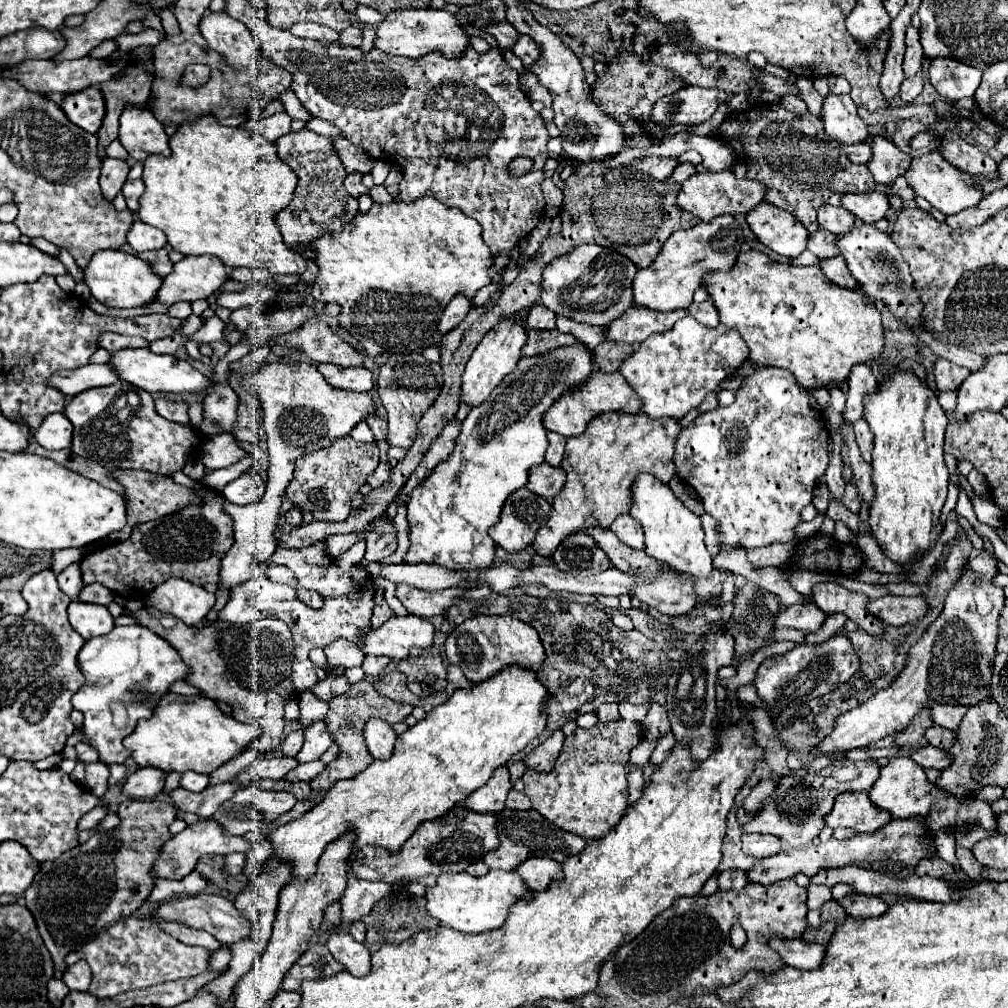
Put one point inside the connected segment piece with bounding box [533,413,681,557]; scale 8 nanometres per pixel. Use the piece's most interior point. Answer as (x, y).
(601, 465)

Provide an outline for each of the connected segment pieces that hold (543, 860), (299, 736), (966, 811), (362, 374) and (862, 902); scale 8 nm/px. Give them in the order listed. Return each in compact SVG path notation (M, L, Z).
M531 857L521 867L517 867L517 873L533 891L545 891L551 881L563 879L561 865L549 857Z
M299 729L299 731L293 731L285 737L285 741L281 745L281 751L283 751L285 757L295 757L301 751L301 747L303 747L303 733Z
M909 757L889 759L889 763L881 769L881 775L875 781L873 789L869 791L869 799L879 809L891 813L891 817L899 817L899 819L925 817L925 827L929 827L929 831L939 831L949 825L953 827L953 825L965 825L965 823L975 823L985 831L995 831L995 823L997 823L993 817L991 805L987 801L957 799L953 795L943 793L941 789L937 789L933 783L927 781L925 771L921 771L921 767L915 765L915 761Z
M321 363L317 367L329 385L347 391L371 391L373 375L367 367L339 367L333 363Z
M847 895L843 899L839 899L839 903L843 905L843 909L847 911L847 915L855 917L855 919L863 919L863 917L877 917L883 915L887 911L887 903L879 897L871 897L871 895Z

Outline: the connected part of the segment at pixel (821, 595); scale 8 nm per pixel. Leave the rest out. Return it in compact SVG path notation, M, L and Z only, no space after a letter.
M817 583L811 593L813 601L825 613L845 613L851 621L855 621L861 629L871 635L879 635L883 631L883 623L867 613L867 595L849 591L837 583Z

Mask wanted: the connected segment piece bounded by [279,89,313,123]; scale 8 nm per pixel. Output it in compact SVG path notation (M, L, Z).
M291 89L283 91L283 93L279 95L279 101L281 101L281 105L283 105L285 113L287 113L291 119L301 119L303 123L307 123L307 121L311 121L311 119L313 119L313 117L309 117L309 113L305 113L305 107L303 107L303 105L301 105L301 101L293 95L293 91L291 91Z

